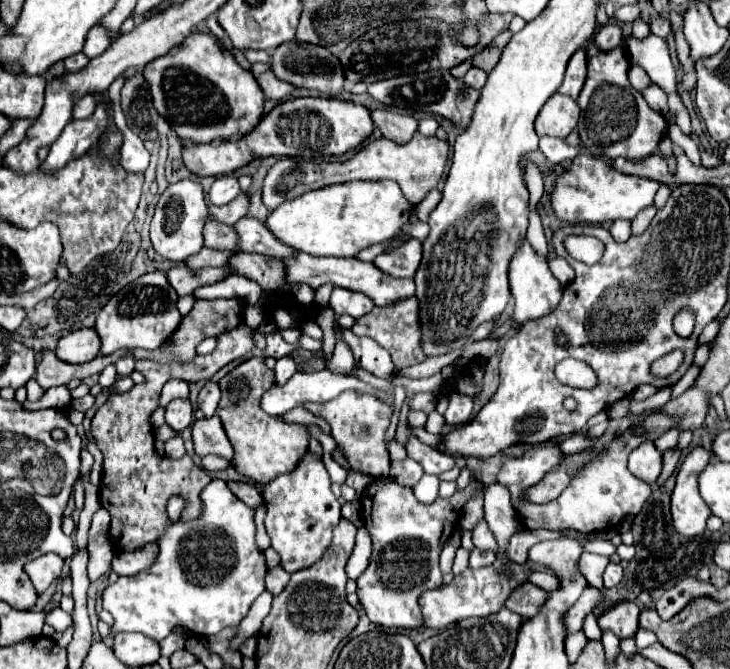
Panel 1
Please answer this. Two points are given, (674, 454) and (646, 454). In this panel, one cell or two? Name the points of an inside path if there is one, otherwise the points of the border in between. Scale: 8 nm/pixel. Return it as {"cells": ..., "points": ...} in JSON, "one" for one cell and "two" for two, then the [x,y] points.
{"cells":"two","points":[[656,485],[656,481],[658,480],[658,477],[660,477],[662,472],[663,453]]}

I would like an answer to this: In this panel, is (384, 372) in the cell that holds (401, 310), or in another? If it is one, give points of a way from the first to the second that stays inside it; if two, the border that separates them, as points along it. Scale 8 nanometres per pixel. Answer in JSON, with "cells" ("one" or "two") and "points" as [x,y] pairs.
{"cells":"two","points":[[351,329],[354,335],[370,337],[370,339],[373,339],[378,345],[386,349],[392,356],[392,361],[398,371]]}

